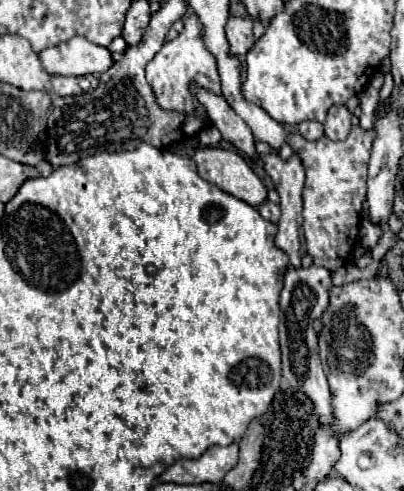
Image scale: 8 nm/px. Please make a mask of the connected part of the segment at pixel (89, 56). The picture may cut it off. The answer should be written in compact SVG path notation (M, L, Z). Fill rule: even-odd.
M72 37L56 47L38 53L44 71L50 75L94 75L104 73L114 61L106 47L94 45L84 37Z

